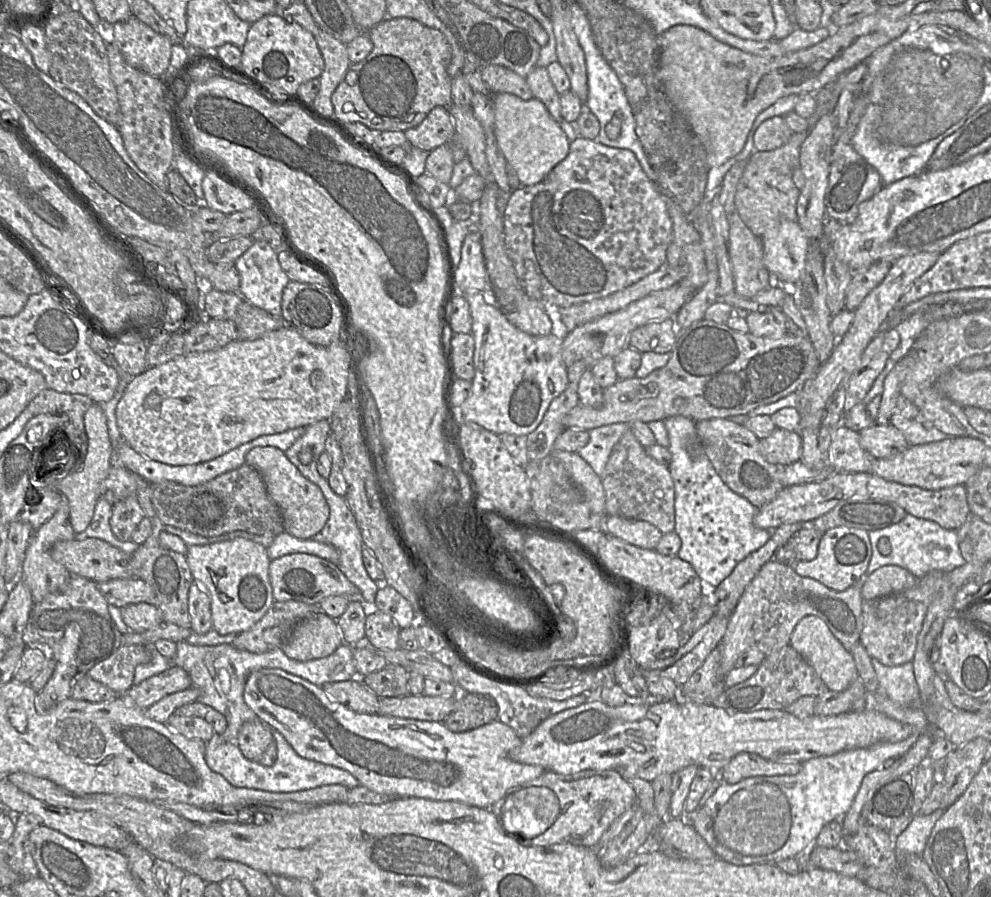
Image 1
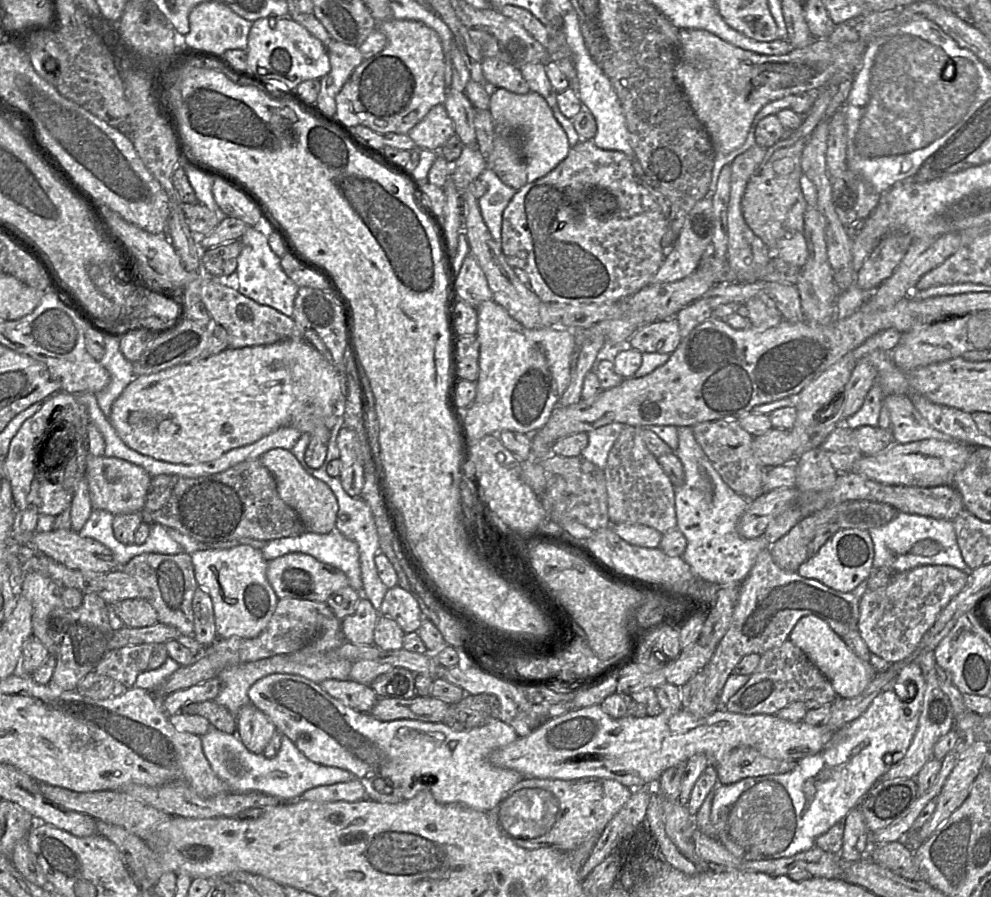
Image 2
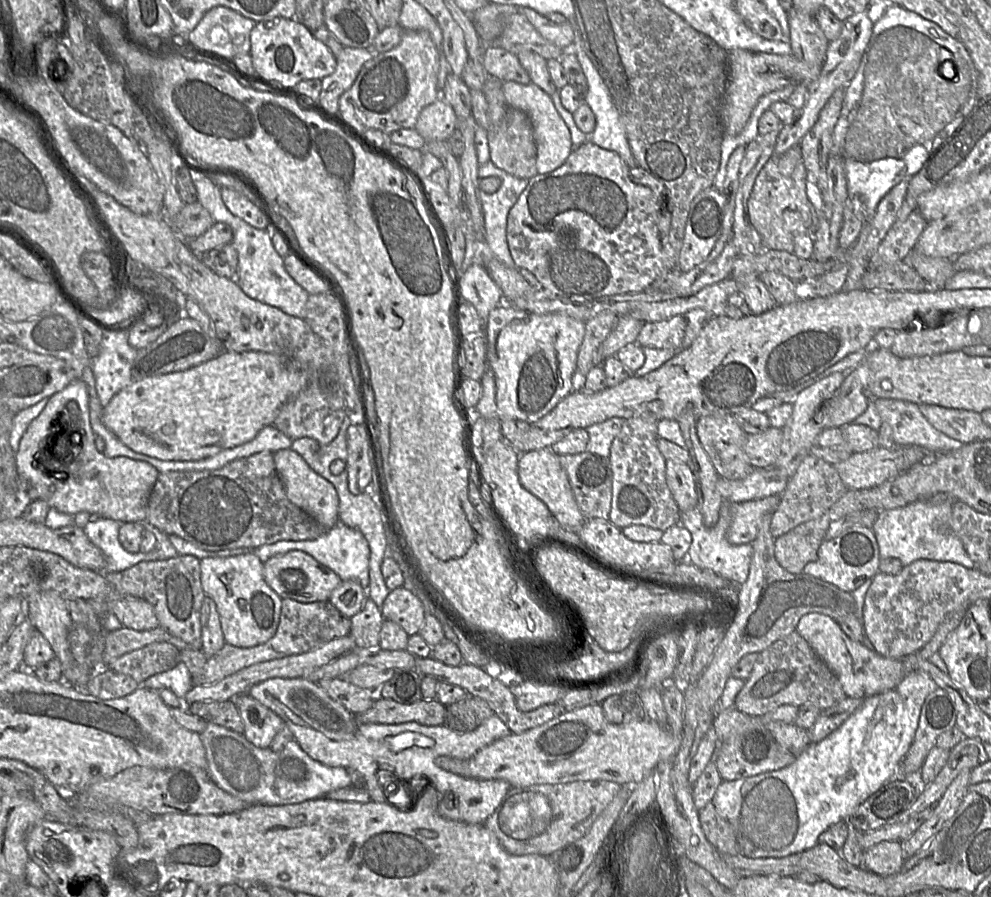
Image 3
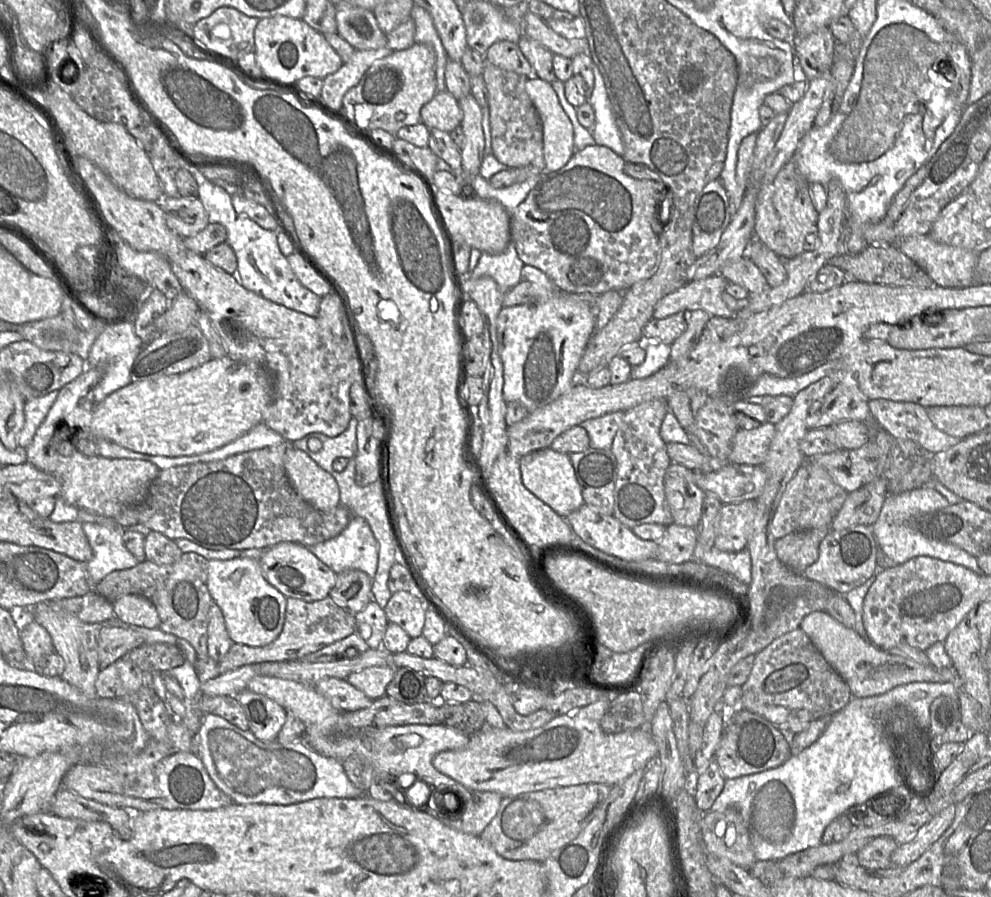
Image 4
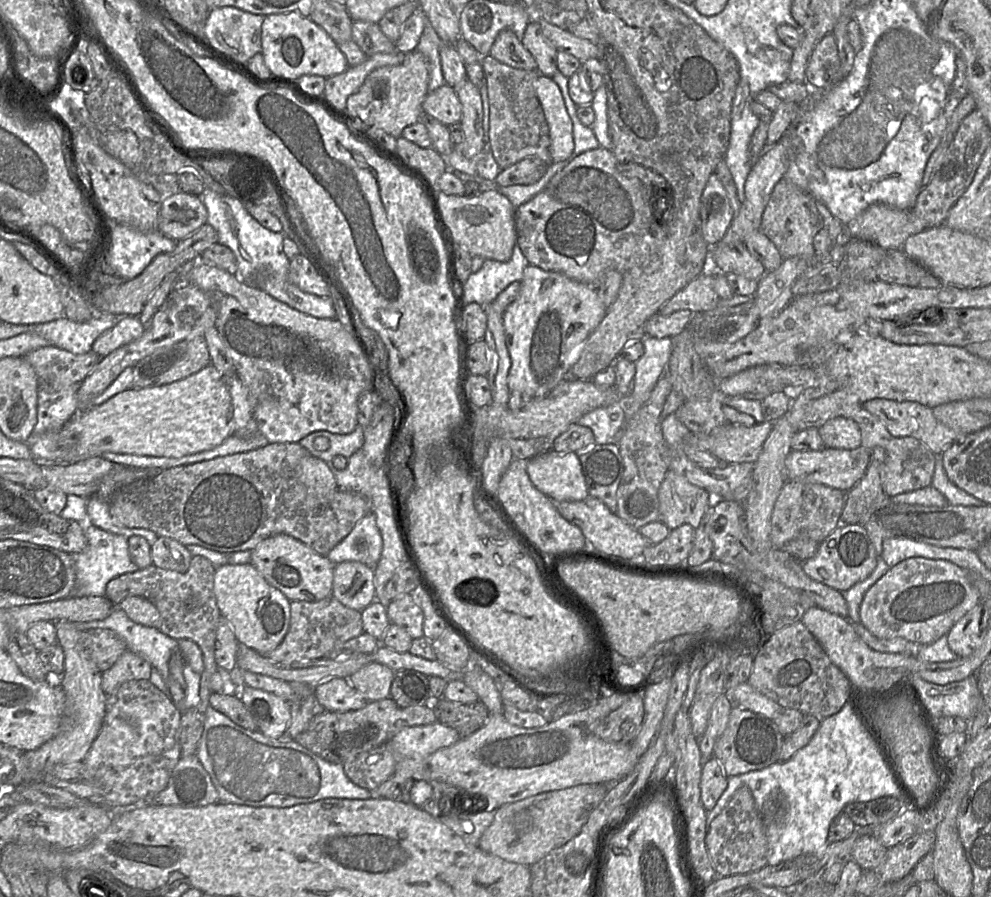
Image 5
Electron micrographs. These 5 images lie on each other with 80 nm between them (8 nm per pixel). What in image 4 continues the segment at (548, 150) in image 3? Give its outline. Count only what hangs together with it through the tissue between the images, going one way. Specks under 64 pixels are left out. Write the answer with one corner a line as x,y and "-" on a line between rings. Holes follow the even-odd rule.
535,76
534,78
528,78
525,88
542,122
544,170
556,171
563,167
574,154
573,126
551,83

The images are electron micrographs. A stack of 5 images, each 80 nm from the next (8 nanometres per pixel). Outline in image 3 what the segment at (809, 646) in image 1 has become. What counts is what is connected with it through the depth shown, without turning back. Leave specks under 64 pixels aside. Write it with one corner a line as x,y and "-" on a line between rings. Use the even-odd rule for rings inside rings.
809,613
799,620
796,632
800,634
836,675
847,697
868,698
895,688
906,675
902,659
884,657
865,647
861,642
851,640
831,617

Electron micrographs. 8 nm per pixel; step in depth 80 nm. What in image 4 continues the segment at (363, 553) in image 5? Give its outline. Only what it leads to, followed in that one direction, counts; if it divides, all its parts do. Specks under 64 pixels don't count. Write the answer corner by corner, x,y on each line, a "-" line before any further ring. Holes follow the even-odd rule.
353,516
337,536
305,547
336,574
361,570
371,579
375,576
379,545
369,524
361,517

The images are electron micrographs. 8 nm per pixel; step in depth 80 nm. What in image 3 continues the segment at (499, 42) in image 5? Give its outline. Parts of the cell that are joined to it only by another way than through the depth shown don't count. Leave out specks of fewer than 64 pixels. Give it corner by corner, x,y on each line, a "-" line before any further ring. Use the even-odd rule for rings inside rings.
487,46
483,51
482,63
489,76
503,82
513,81
523,85
531,82
518,56
500,46

